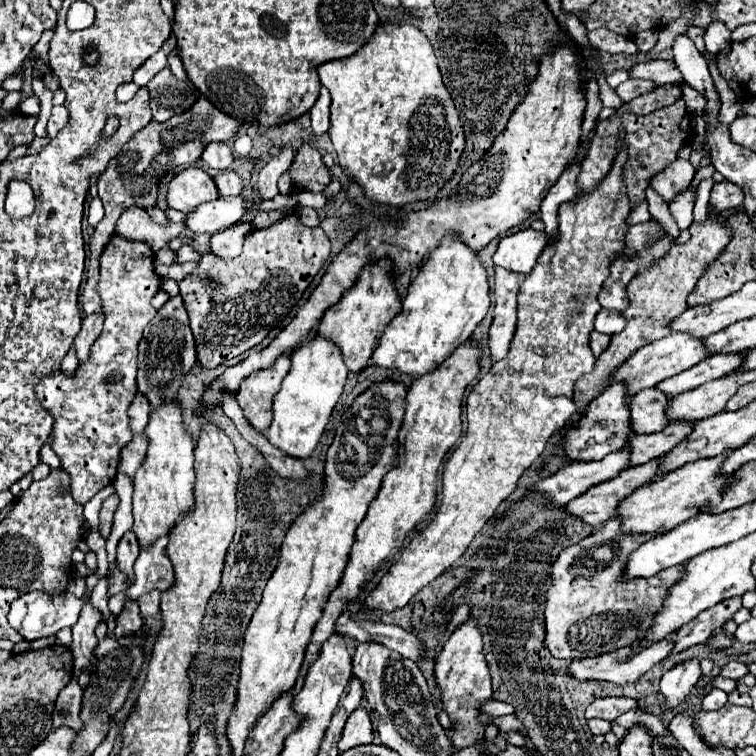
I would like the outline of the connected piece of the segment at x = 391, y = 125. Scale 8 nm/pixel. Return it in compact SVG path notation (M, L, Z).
M379 23L375 35L353 57L335 59L319 65L321 85L331 93L331 129L339 165L363 193L381 205L401 209L415 201L435 201L437 193L449 183L465 151L465 131L455 103L443 85L435 53L427 37L409 23Z

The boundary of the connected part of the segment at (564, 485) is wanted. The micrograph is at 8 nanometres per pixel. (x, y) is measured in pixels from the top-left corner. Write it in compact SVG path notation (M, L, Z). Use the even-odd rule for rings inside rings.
M623 447L619 453L611 453L599 461L573 461L559 469L555 475L539 481L533 491L549 493L555 505L565 505L575 497L581 497L591 485L617 477L623 469L629 469L631 451Z

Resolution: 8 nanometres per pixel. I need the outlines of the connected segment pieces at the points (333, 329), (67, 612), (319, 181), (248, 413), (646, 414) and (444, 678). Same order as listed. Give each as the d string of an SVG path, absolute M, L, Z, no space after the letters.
M377 261L373 265L367 265L367 269L363 269L357 283L341 297L337 305L327 309L327 313L319 323L317 335L333 341L341 349L347 369L359 373L367 367L367 361L371 359L377 347L377 337L383 335L385 327L399 313L399 309L401 299L397 295L395 281L391 277L391 263Z
M31 591L25 593L23 597L19 597L17 601L11 603L11 611L9 611L9 623L27 639L39 639L39 637L47 637L47 635L55 635L59 629L63 627L73 627L81 609L85 605L85 599L75 599L71 593L59 593L59 595L47 595L43 591Z
M315 145L299 147L289 171L295 187L301 191L321 193L331 183L331 173L321 161L321 153L317 151Z
M281 355L273 363L273 367L249 375L235 393L235 399L243 409L245 419L259 433L263 433L271 425L273 397L279 391L283 377L289 373L289 367L291 367L289 355Z
M657 387L643 389L631 399L631 429L633 433L657 433L659 429L667 427L667 415L663 409L667 409L667 397L665 393L659 393Z
M471 617L463 625L459 625L449 637L449 641L445 643L441 655L437 657L435 681L437 681L437 687L441 689L443 707L447 709L449 717L457 723L457 729L451 735L453 745L457 749L473 745L475 741L483 737L483 731L485 731L485 725L477 721L479 707L483 701L493 697L491 675L489 675L489 665L485 661L485 653L483 653L483 635L477 625L477 617Z

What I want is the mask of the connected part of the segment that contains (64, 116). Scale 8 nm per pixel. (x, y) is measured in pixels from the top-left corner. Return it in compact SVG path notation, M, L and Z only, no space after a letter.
M59 105L59 107L53 107L53 113L51 113L51 119L47 123L47 133L49 137L55 137L59 133L59 129L69 121L69 111L65 109L65 105Z

